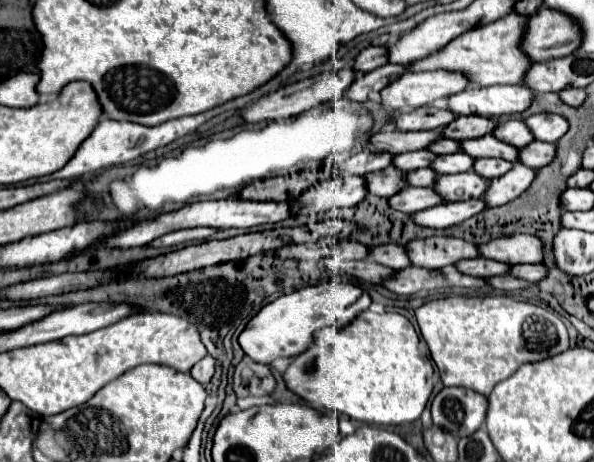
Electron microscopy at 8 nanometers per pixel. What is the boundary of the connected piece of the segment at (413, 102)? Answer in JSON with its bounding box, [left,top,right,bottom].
[381,69,469,111]

